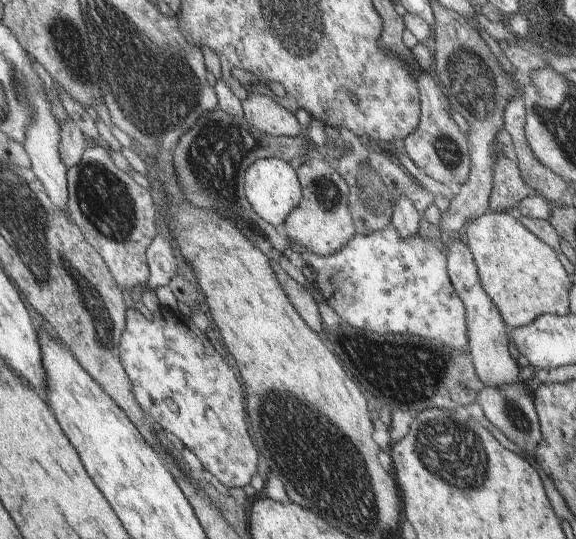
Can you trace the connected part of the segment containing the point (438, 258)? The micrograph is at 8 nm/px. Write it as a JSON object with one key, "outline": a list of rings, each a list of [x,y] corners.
{"outline":[[[389,223],[386,228],[373,229],[368,234],[355,232],[352,238],[328,256],[316,256],[308,250],[298,248],[294,242],[289,247],[300,254],[310,271],[315,274],[314,283],[322,300],[340,318],[341,323],[351,328],[374,332],[374,334],[398,334],[436,340],[456,352],[469,354],[469,331],[466,330],[465,307],[454,291],[449,278],[446,250],[442,250],[441,237],[423,238],[418,230],[410,238],[400,238],[398,230]]]}

